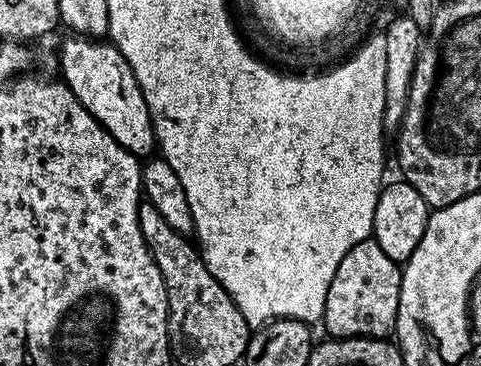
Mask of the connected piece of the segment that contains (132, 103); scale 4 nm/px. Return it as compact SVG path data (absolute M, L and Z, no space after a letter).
M79 34L69 37L60 48L59 75L63 83L124 149L138 158L147 157L151 153L148 151L157 147L156 131L152 128L152 115L146 106L144 92L138 86L138 78L134 78L134 70L130 70L130 62L126 62L111 42Z

